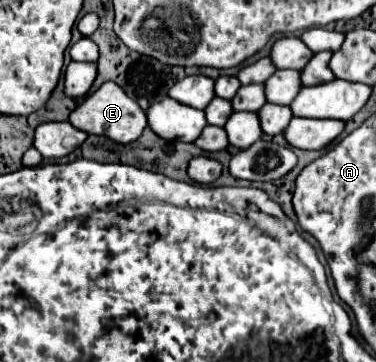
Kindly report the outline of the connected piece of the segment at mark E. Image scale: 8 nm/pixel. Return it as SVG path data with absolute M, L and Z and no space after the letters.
M104 83L100 89L96 89L94 93L90 93L72 113L70 113L70 123L76 129L82 129L86 133L94 133L94 135L106 135L116 143L132 143L136 141L146 123L146 113L140 109L140 105L136 105L134 99L130 99L120 85L116 83Z

